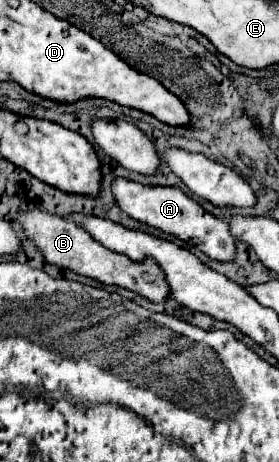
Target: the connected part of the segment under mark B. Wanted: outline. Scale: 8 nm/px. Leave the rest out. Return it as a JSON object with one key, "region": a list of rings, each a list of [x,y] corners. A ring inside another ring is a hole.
{"region":[[[38,208],[24,212],[22,216],[18,216],[18,220],[22,220],[22,226],[24,226],[28,238],[42,250],[42,254],[46,256],[48,262],[58,264],[62,268],[70,268],[70,270],[78,272],[80,276],[94,278],[100,284],[122,286],[126,290],[140,294],[142,298],[146,298],[154,304],[166,302],[170,298],[170,288],[166,284],[164,272],[158,268],[158,264],[154,264],[154,260],[134,262],[128,256],[122,256],[118,252],[110,252],[102,244],[98,244],[84,228],[78,228],[78,224],[68,222],[68,220],[54,216],[54,214],[42,212]]]}

